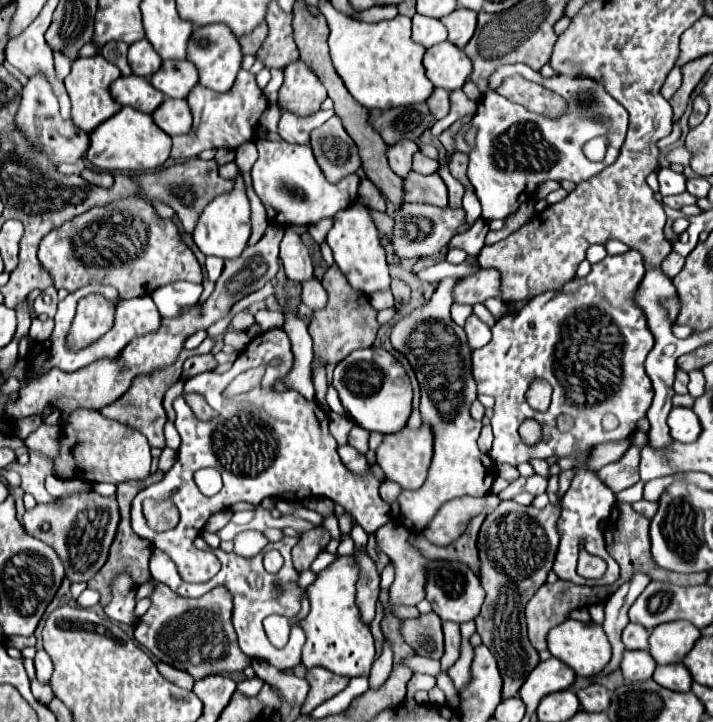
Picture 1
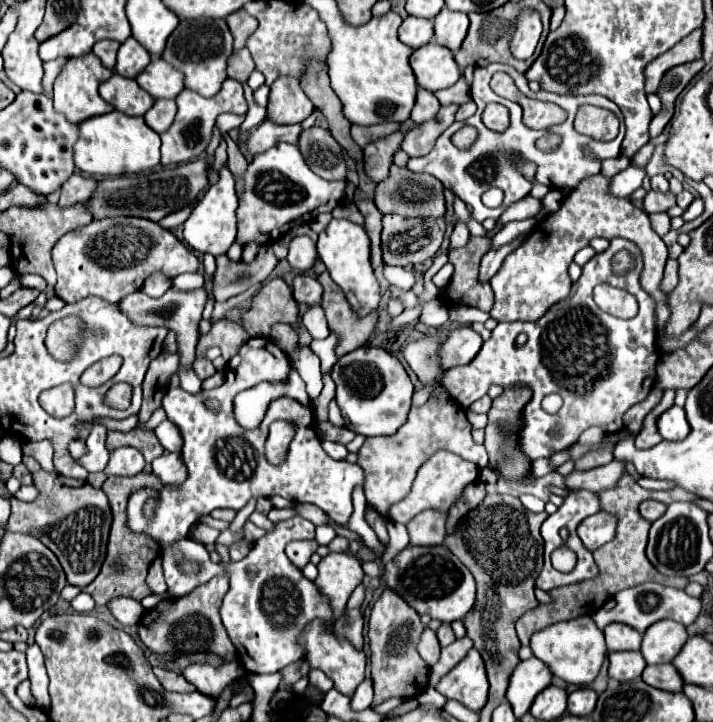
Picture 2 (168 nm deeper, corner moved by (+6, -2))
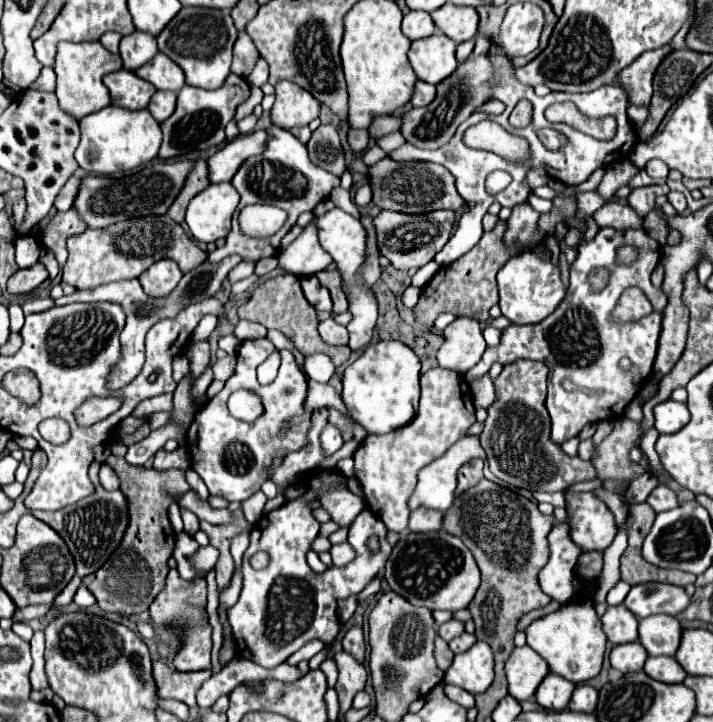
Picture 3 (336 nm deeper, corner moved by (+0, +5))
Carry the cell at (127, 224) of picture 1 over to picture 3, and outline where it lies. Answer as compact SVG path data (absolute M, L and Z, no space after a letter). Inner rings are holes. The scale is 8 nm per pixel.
M167 214L125 220L103 230L85 230L83 234L71 236L67 240L67 250L69 258L63 266L63 282L81 290L117 280L139 278L143 270L161 258L175 260L181 272L189 272L207 260L207 252L201 250Z

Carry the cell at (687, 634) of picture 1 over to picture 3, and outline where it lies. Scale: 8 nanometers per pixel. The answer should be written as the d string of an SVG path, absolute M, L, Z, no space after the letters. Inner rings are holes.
M657 614L639 620L639 644L649 656L675 656L681 642L681 626L675 616Z

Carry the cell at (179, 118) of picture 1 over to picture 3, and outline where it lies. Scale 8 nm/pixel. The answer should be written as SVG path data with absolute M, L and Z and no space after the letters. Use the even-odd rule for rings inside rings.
M157 90L151 96L151 102L149 102L147 110L153 114L153 118L157 122L163 122L163 120L167 120L173 114L173 110L175 110L175 98L177 98L175 92L161 92L161 90Z

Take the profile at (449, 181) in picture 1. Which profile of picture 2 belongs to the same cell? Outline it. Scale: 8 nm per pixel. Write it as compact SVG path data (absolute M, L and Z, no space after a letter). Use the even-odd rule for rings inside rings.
M469 237L467 247L449 249L449 261L455 265L455 273L449 283L449 293L441 297L445 305L465 303L483 311L491 311L493 291L489 283L481 283L477 279L479 261L489 251L489 241L489 237Z

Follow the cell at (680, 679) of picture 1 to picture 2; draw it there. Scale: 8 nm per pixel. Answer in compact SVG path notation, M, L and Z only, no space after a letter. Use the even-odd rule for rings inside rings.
M673 663L647 665L645 671L643 671L643 681L647 685L663 689L663 691L681 691L683 689L683 679L677 673Z

